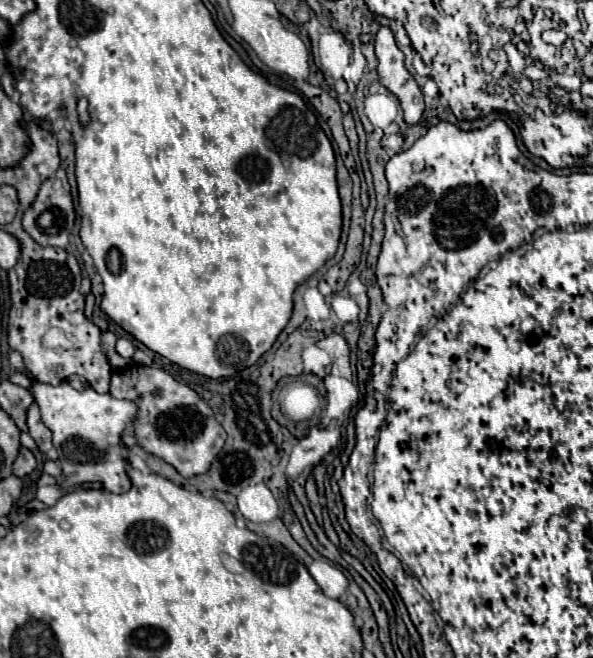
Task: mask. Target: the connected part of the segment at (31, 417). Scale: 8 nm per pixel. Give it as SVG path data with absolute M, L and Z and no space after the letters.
M33 402L33 404L29 406L29 410L27 410L27 426L29 426L31 438L37 442L37 448L39 448L43 454L49 454L49 452L53 450L51 430L41 422L37 402Z

